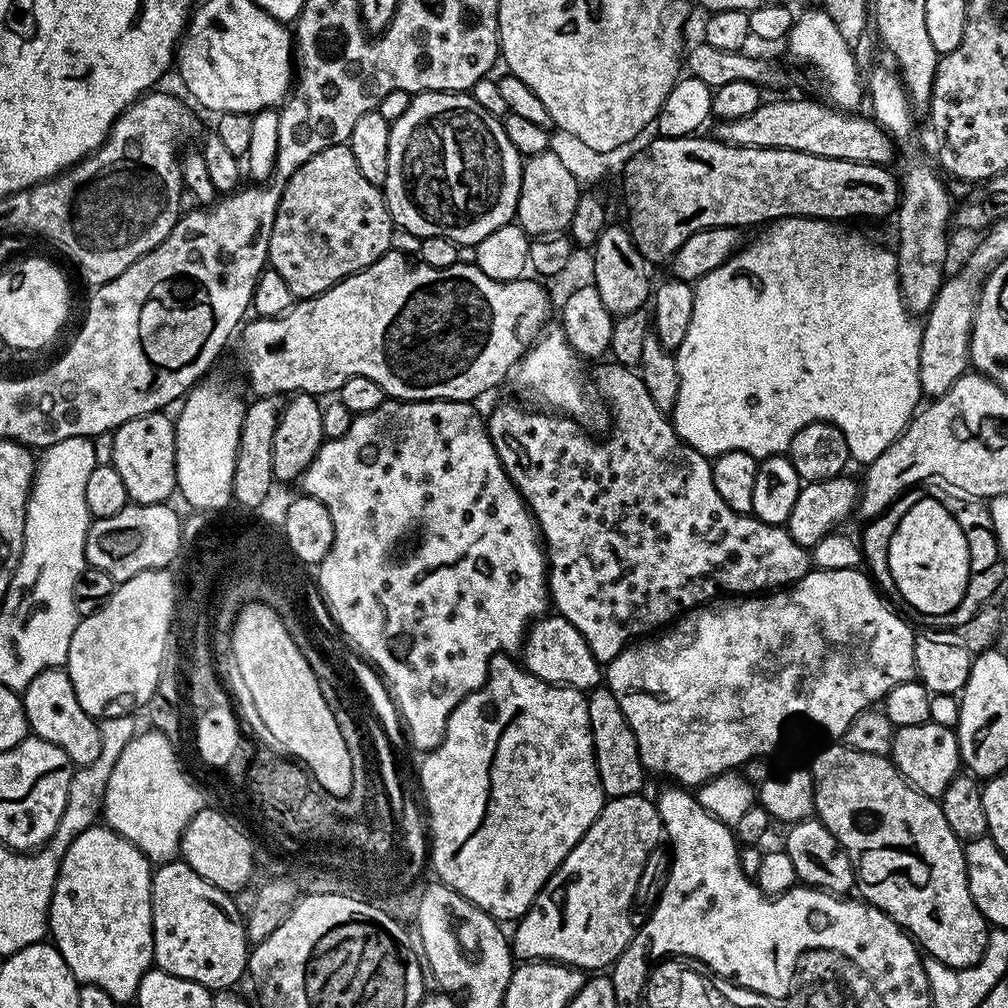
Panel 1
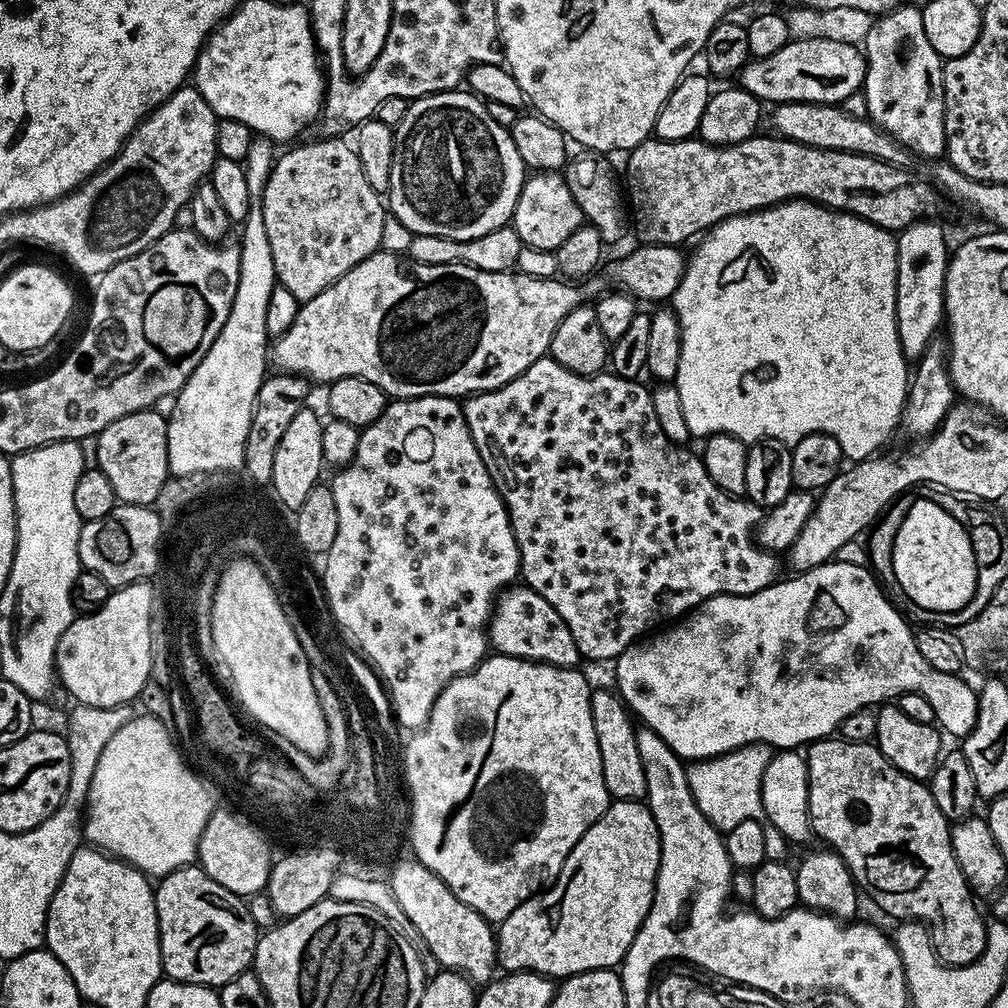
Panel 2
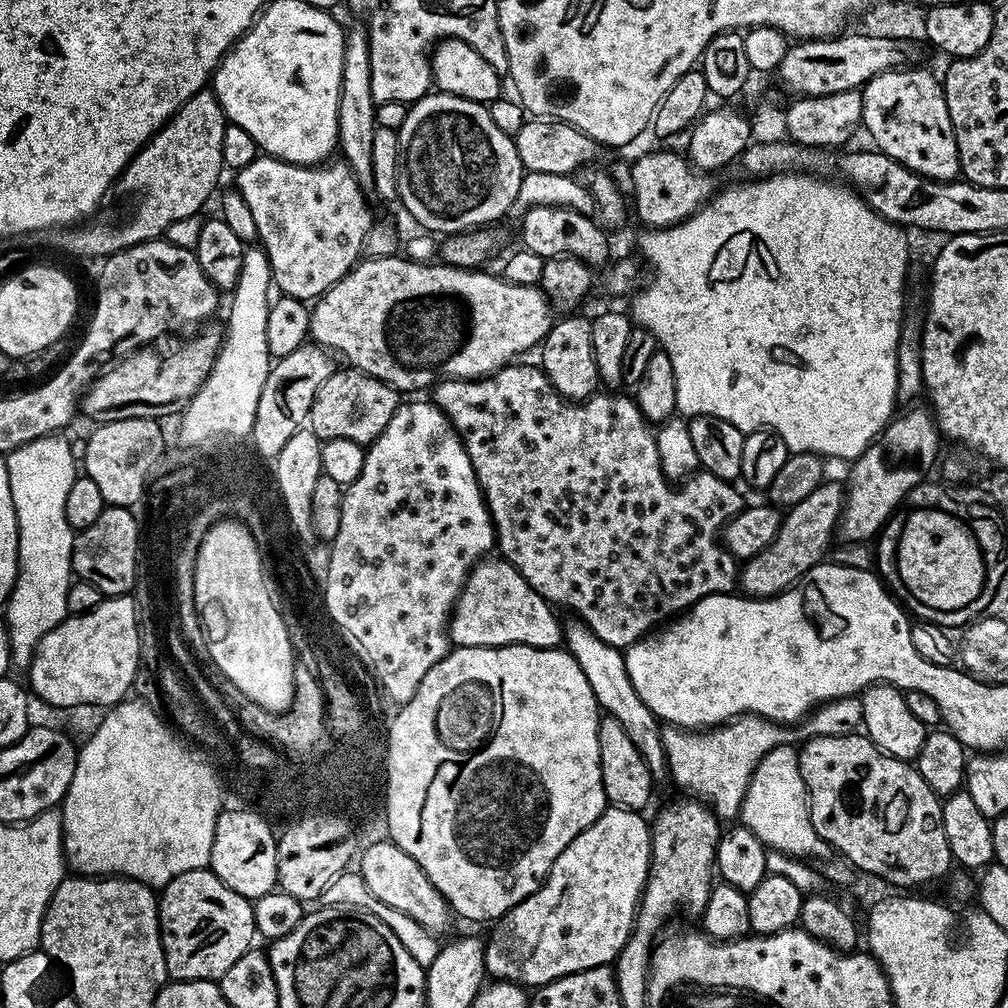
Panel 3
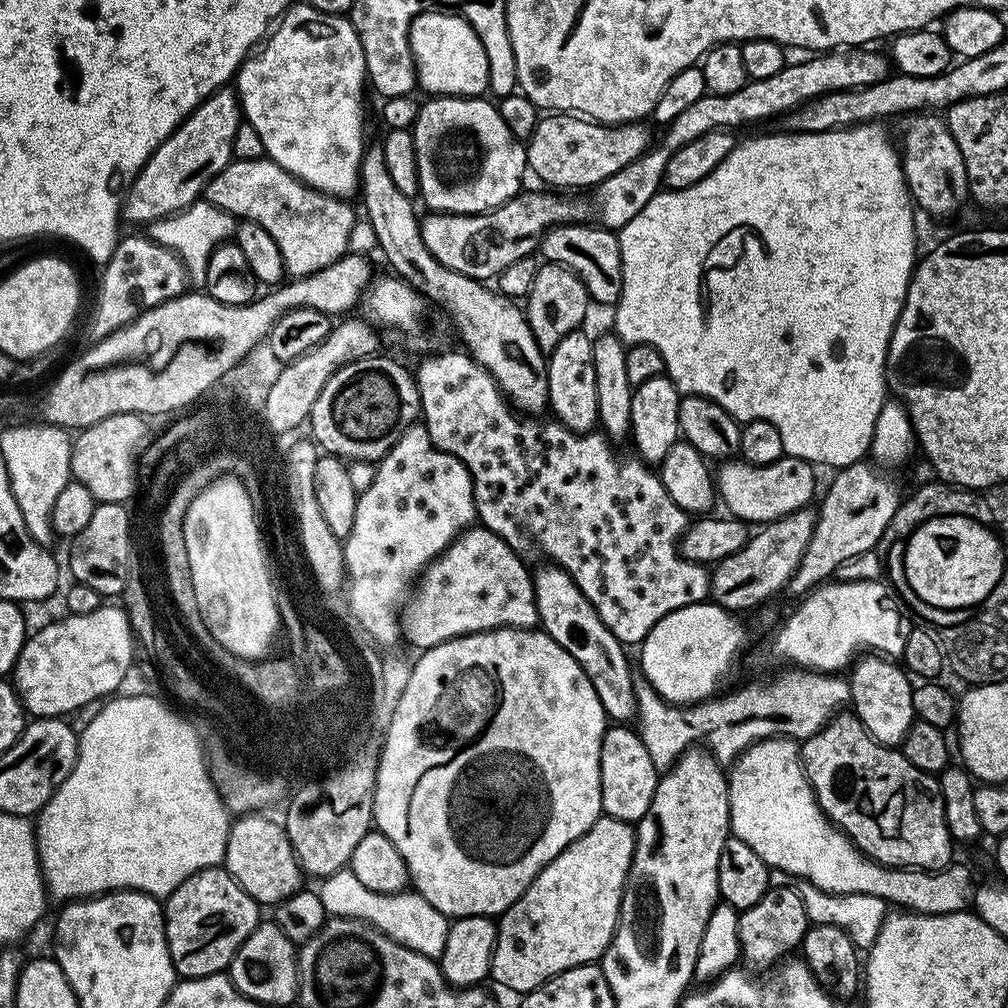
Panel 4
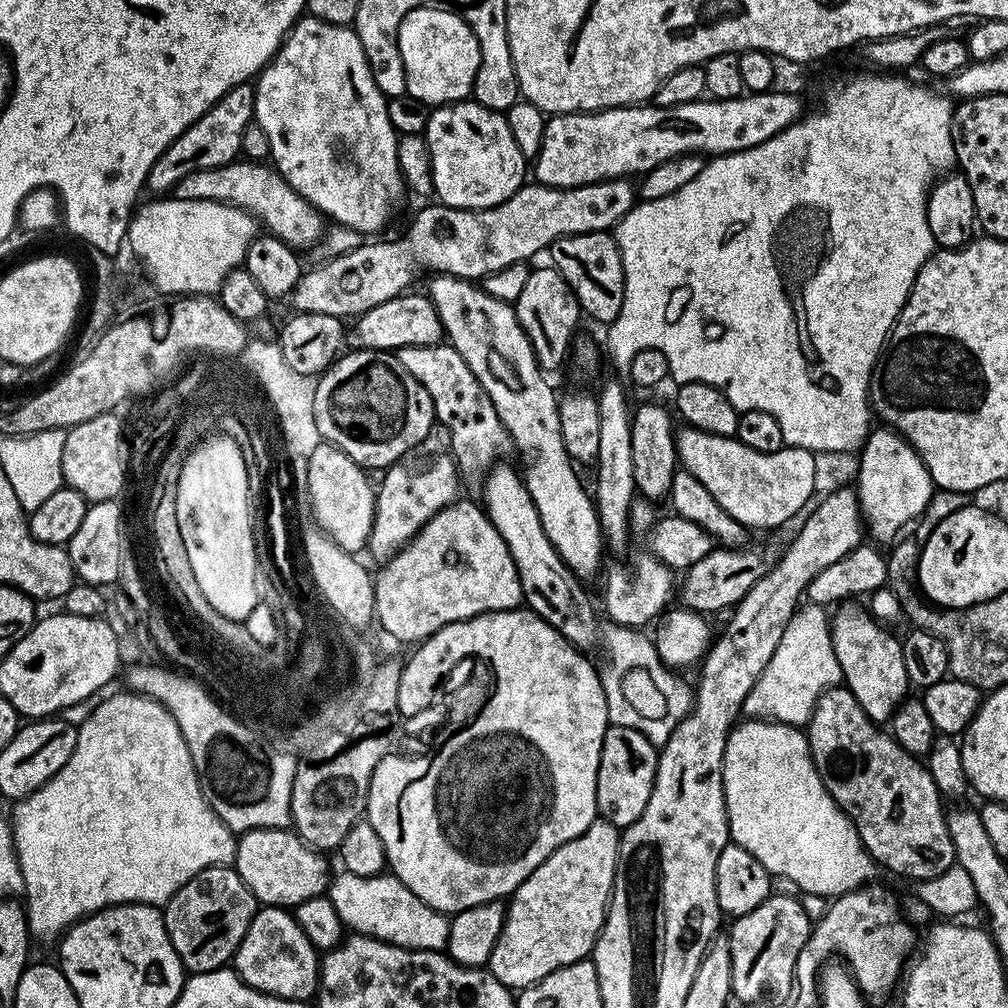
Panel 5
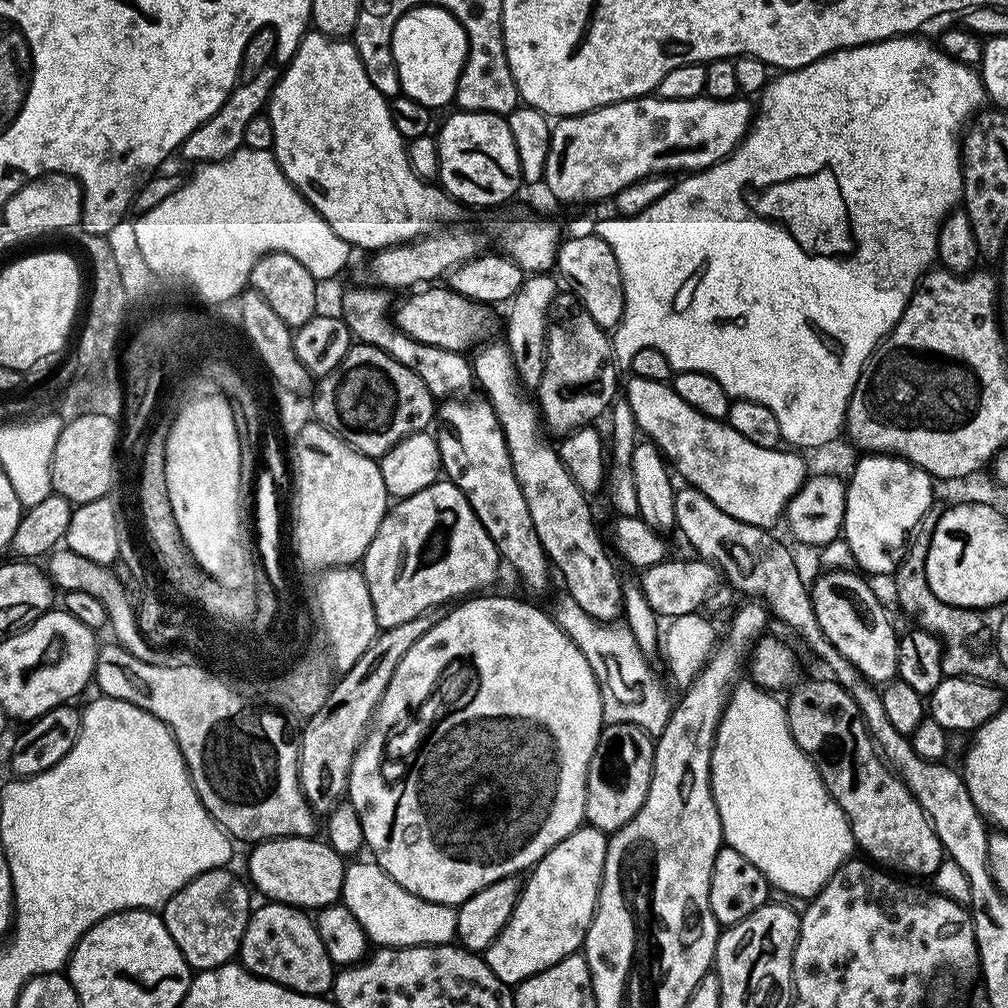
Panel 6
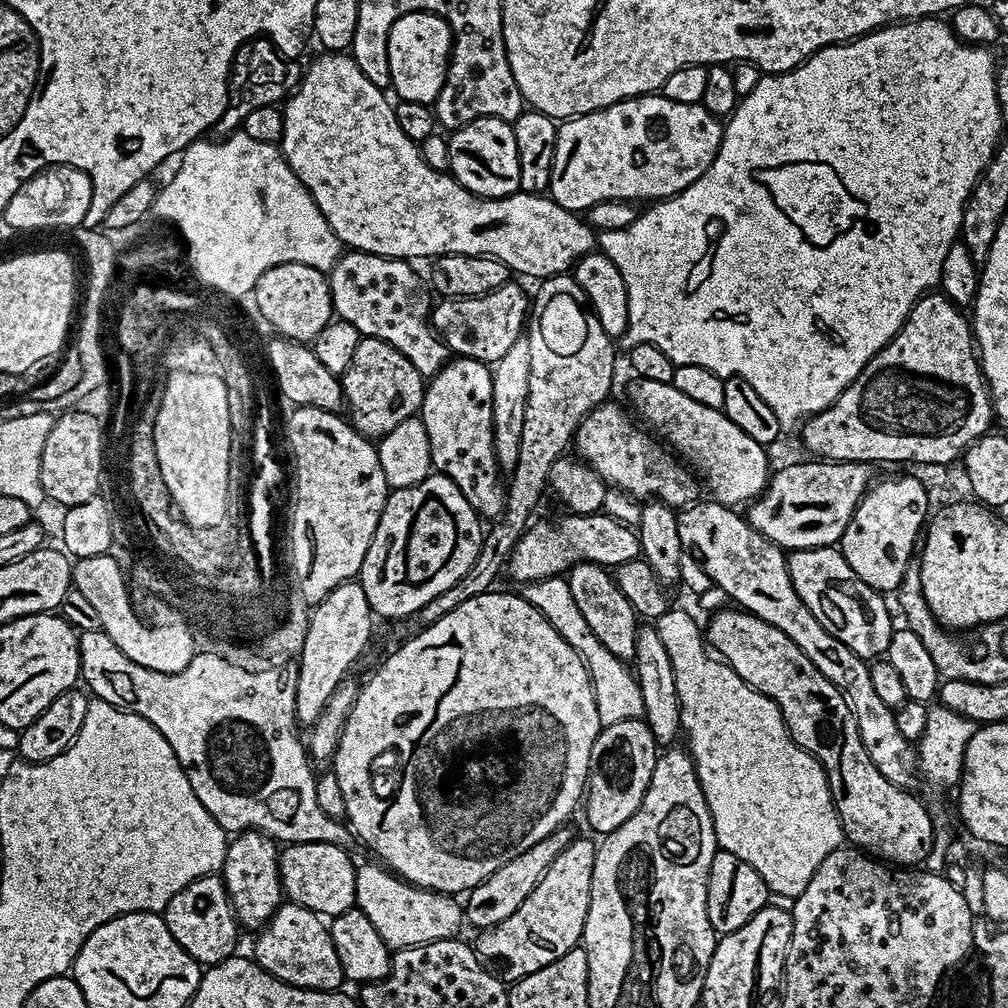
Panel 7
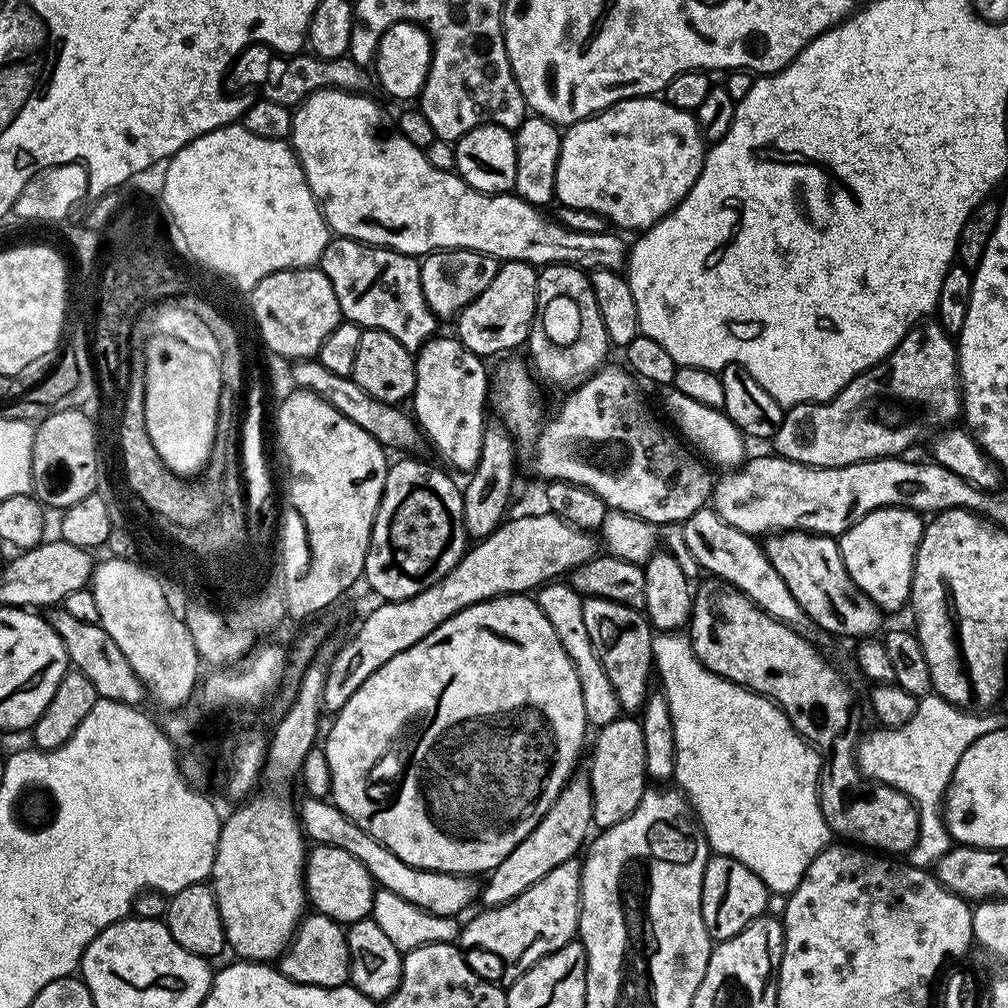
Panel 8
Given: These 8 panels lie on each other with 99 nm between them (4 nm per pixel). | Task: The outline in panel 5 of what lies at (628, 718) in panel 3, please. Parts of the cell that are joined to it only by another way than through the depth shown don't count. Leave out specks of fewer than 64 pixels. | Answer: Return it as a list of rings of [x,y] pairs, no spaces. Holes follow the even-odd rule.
[[[504,462],[497,463],[489,468],[484,477],[483,492],[482,507],[488,513],[488,521],[496,527],[498,534],[502,534],[514,558],[524,591],[524,604],[550,626],[557,628],[575,648],[589,650],[595,644],[597,647],[598,628],[596,632],[596,612],[592,609],[592,600],[584,593],[585,585],[564,565],[550,538],[546,538],[546,530],[542,530],[538,510],[526,490],[521,473],[507,468]]]

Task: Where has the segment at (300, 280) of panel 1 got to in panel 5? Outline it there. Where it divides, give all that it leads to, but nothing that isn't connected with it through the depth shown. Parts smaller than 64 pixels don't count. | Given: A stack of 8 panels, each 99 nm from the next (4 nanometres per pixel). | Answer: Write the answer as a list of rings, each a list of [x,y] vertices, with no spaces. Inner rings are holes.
[[[243,158],[237,159],[230,164],[223,164],[217,168],[207,168],[206,170],[194,170],[194,174],[186,174],[182,182],[178,182],[174,189],[175,199],[178,200],[216,200],[219,204],[233,204],[236,208],[241,208],[249,216],[255,218],[261,225],[264,224],[269,233],[277,236],[282,242],[286,242],[290,247],[297,250],[312,248],[321,243],[326,231],[325,217],[314,205],[302,194],[295,192],[281,177],[275,167],[264,162],[253,162]]]

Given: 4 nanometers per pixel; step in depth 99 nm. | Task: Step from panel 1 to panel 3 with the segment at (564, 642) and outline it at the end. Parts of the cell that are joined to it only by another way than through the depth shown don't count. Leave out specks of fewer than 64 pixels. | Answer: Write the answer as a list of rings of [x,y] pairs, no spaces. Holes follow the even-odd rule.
[[[485,558],[468,573],[460,597],[456,599],[448,621],[448,635],[453,645],[469,648],[470,646],[510,646],[525,644],[539,648],[561,647],[564,630],[548,601],[533,590],[530,582],[514,570],[509,560],[503,558]]]

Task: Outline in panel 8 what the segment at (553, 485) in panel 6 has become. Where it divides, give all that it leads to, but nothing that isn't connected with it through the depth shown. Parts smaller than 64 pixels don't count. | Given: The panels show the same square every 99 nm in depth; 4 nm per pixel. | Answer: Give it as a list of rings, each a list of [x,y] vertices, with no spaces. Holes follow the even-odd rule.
[[[589,596],[582,606],[582,622],[586,622],[586,634],[590,634],[590,646],[594,646],[594,654],[598,654],[598,662],[602,662],[602,670],[606,670],[606,678],[610,678],[610,686],[614,686],[614,694],[620,703],[620,711],[624,714],[636,714],[648,700],[650,685],[654,680],[652,662],[652,638],[654,629],[648,623],[647,616],[638,608],[631,608],[622,602],[610,602],[606,598]]]

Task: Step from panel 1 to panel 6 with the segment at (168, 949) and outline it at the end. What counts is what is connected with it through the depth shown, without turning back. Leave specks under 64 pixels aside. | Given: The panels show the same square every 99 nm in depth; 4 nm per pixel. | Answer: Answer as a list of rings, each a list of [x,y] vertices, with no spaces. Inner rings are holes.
[[[227,867],[212,868],[209,872],[198,874],[198,878],[171,896],[162,909],[164,925],[166,930],[170,930],[170,938],[174,938],[178,950],[182,950],[182,958],[193,970],[227,964],[240,951],[242,934],[254,911],[253,893],[243,879],[240,881],[234,873],[228,871]]]

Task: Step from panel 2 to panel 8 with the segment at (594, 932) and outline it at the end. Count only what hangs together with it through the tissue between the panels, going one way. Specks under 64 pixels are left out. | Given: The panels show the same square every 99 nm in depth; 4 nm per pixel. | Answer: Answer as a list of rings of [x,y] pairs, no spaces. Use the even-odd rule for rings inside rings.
[[[579,859],[567,860],[562,866],[554,866],[546,878],[538,878],[534,886],[522,890],[518,898],[506,902],[497,908],[485,907],[484,912],[477,914],[473,920],[464,920],[458,944],[461,949],[481,948],[492,956],[497,956],[504,963],[505,981],[517,980],[523,972],[530,970],[542,958],[549,956],[554,950],[573,943],[580,927],[580,869],[582,867]]]

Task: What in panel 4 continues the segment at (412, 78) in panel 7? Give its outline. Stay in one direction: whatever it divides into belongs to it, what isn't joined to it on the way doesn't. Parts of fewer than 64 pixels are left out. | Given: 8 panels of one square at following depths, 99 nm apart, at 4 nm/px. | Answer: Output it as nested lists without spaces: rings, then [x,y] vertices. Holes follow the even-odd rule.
[[[425,10],[413,15],[408,26],[409,48],[416,69],[416,84],[428,94],[480,98],[489,91],[490,66],[478,34],[463,16],[452,10]]]

